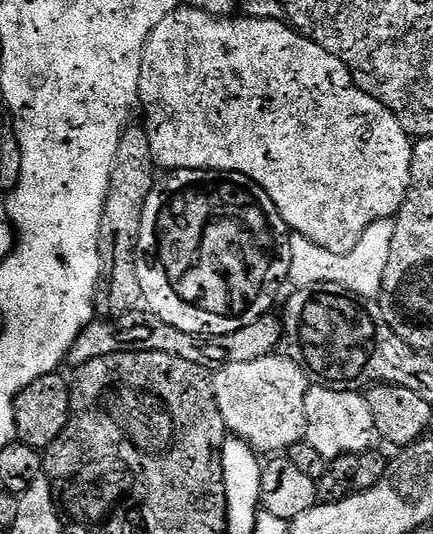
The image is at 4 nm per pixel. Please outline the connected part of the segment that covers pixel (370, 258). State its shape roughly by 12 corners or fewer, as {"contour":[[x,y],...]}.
{"contour":[[383,218],[345,254],[300,234],[291,285],[338,284],[375,299],[396,223]]}

